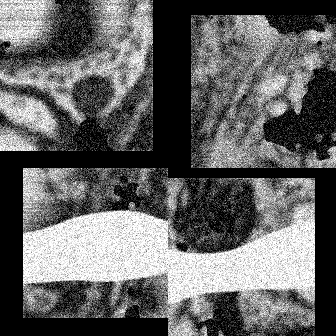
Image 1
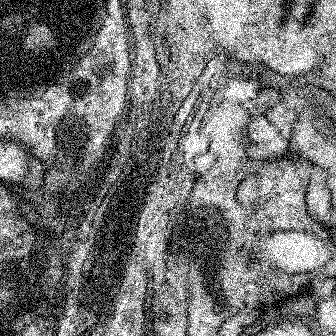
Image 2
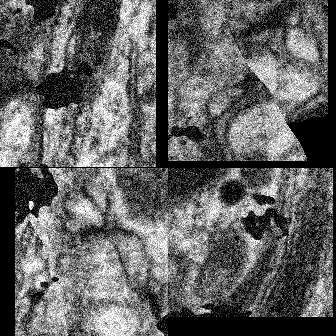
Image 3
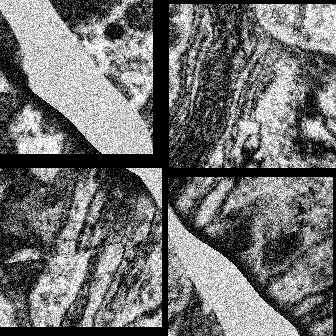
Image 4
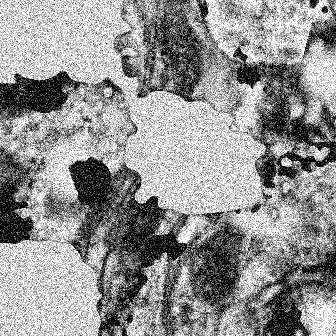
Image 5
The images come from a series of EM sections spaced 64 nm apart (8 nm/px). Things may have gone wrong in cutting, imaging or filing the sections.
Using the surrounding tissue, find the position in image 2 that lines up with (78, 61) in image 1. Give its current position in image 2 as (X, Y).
(54, 89)

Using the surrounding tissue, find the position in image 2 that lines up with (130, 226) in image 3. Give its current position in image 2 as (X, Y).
(312, 156)

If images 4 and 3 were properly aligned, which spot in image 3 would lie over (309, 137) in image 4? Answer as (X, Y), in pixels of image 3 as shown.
(78, 223)

